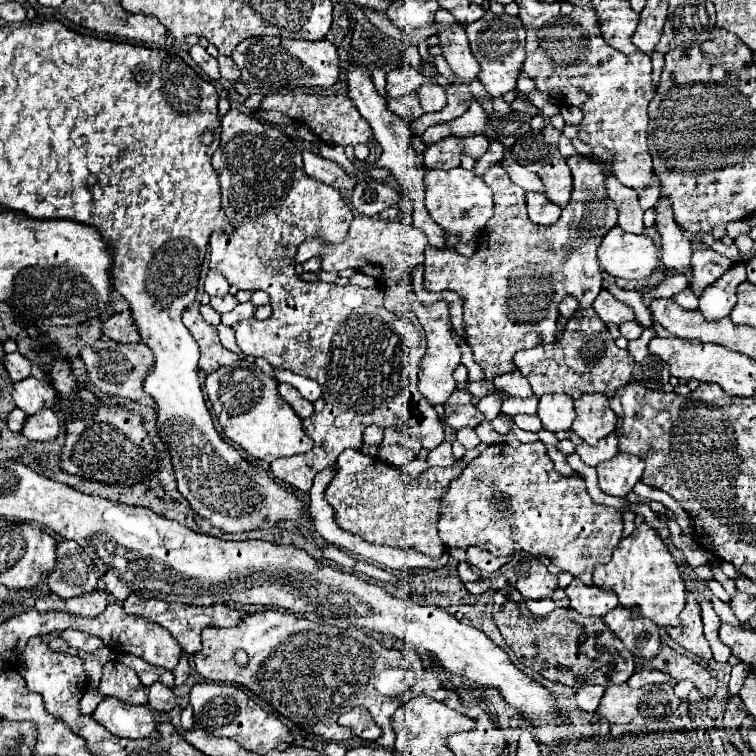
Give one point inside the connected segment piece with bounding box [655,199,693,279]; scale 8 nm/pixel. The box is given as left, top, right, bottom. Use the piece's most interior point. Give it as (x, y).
(676, 246)

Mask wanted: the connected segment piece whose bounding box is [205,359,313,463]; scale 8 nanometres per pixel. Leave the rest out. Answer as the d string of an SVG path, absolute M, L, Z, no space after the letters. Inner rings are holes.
M241 359L237 365L215 369L205 377L205 389L223 429L223 437L241 445L251 457L271 463L279 457L305 453L313 447L313 441L301 429L301 417L277 393L277 381L263 373L255 363ZM237 409L249 411L237 415Z

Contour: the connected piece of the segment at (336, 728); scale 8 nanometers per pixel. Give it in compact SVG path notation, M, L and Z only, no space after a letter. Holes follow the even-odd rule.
M275 609L253 613L245 623L231 629L203 629L203 649L193 661L197 673L205 679L245 685L295 725L331 741L355 737L349 727L337 723L337 717L353 705L369 709L383 731L379 745L385 749L393 747L395 739L391 717L407 699L429 695L455 709L451 679L443 681L439 673L427 671L415 649L393 649L385 645L385 635L377 631L359 631L357 627L339 627L337 619L331 623L313 623L301 615ZM235 649L247 651L247 667L235 665Z

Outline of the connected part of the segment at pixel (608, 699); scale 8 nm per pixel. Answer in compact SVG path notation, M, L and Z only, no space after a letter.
M623 683L623 685L615 685L615 687L605 689L605 695L601 699L597 713L603 715L609 723L645 725L645 723L651 723L651 721L661 721L661 719L671 717L677 711L679 705L681 705L681 701L675 697L671 683L647 685L647 687L641 687L641 689L631 689L627 683Z

